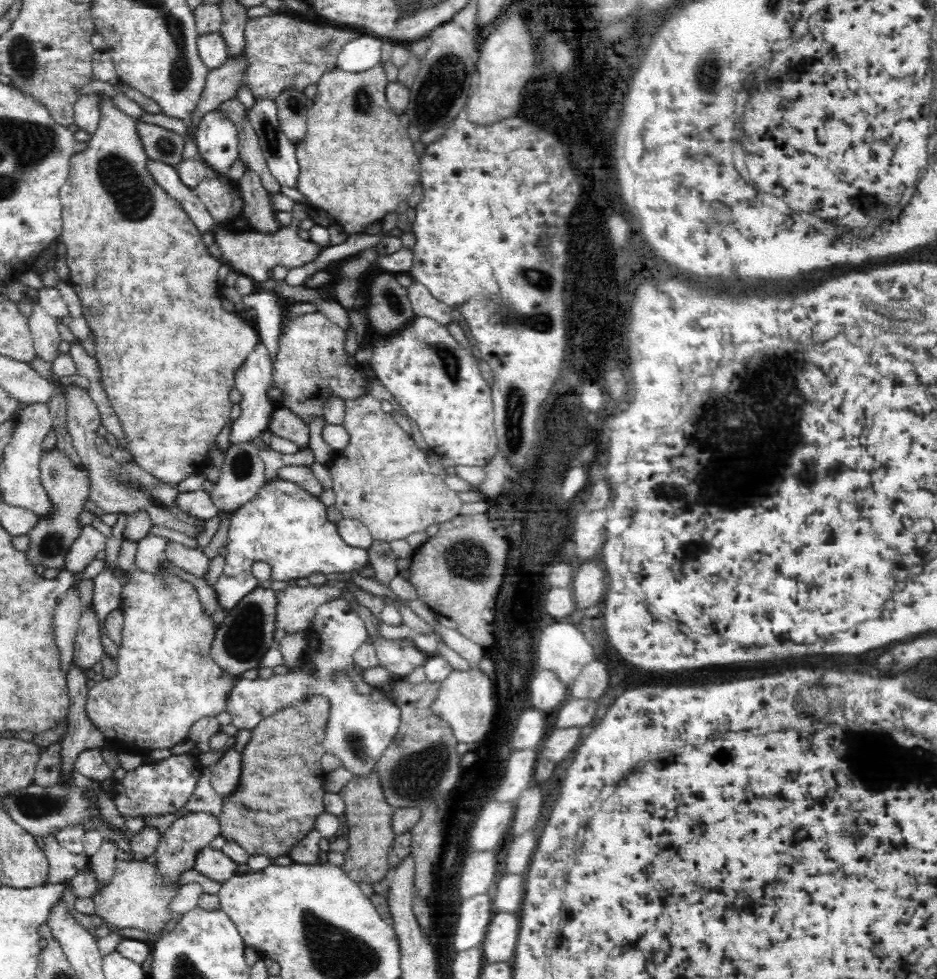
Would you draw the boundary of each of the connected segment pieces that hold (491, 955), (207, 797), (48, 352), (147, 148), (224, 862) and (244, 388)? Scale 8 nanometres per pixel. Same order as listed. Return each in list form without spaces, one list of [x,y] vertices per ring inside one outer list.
[[[500,912],[490,920],[486,936],[480,944],[485,962],[506,962],[514,956],[518,926],[518,916],[508,912]]]
[[[202,767],[202,774],[198,776],[198,782],[194,786],[194,792],[190,794],[189,802],[185,808],[191,814],[198,812],[211,812],[218,817],[221,812],[221,796],[216,794],[214,787],[211,785],[211,767]]]
[[[38,298],[32,300],[32,314],[29,329],[33,338],[35,355],[46,362],[53,362],[59,356],[60,332],[53,316],[40,306]]]
[[[136,121],[136,131],[147,158],[175,167],[182,161],[185,141],[182,136],[157,124]]]
[[[206,846],[196,854],[194,869],[198,870],[200,874],[208,876],[210,880],[226,882],[230,877],[236,875],[236,868],[236,863],[221,850]]]
[[[260,342],[255,350],[246,358],[244,364],[236,371],[234,377],[235,389],[241,394],[239,406],[241,413],[239,417],[233,421],[231,433],[229,436],[229,444],[244,444],[250,442],[264,431],[268,430],[270,418],[275,411],[277,405],[272,403],[267,395],[269,382],[272,377],[272,364],[270,353],[266,346]]]

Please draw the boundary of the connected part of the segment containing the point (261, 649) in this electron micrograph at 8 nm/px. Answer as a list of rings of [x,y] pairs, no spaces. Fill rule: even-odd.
[[[257,587],[238,603],[234,610],[227,613],[225,620],[219,625],[218,633],[210,648],[210,656],[213,657],[214,663],[234,675],[241,675],[246,670],[257,668],[262,656],[275,646],[276,603],[276,593],[272,588],[266,590]]]

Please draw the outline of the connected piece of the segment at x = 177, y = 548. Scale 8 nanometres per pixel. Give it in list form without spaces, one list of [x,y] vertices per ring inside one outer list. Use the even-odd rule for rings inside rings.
[[[168,540],[165,559],[178,568],[204,579],[208,573],[209,559],[198,549],[187,548],[182,544]]]

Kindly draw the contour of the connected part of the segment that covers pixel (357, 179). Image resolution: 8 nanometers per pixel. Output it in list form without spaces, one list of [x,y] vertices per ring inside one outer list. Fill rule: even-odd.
[[[380,63],[374,68],[370,68],[360,73],[346,73],[342,69],[336,68],[326,75],[321,77],[321,80],[316,84],[318,86],[318,93],[313,99],[314,105],[309,109],[307,113],[307,132],[305,140],[295,145],[295,154],[299,164],[298,180],[296,180],[296,189],[299,190],[308,201],[309,206],[314,209],[324,210],[333,216],[336,220],[336,224],[342,226],[348,234],[366,234],[366,228],[374,222],[383,221],[387,213],[395,212],[397,206],[402,201],[408,201],[414,186],[420,181],[420,168],[421,164],[419,157],[414,153],[413,142],[409,138],[408,132],[402,123],[400,123],[399,117],[392,111],[392,108],[388,105],[385,91],[386,86],[389,84],[383,64]]]

